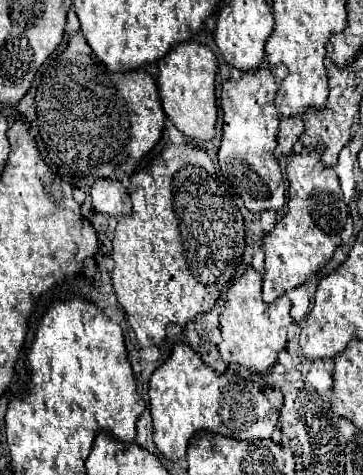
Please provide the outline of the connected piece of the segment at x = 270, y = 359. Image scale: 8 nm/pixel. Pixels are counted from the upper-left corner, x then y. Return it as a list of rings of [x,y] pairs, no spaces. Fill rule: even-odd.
[[[247,268],[241,276],[237,274],[235,280],[225,288],[221,298],[221,344],[219,354],[221,360],[229,364],[239,364],[257,372],[269,372],[269,368],[277,362],[281,350],[285,350],[287,330],[293,324],[289,316],[291,302],[287,296],[277,298],[273,304],[265,304],[261,300],[261,280],[263,276],[253,268]]]

